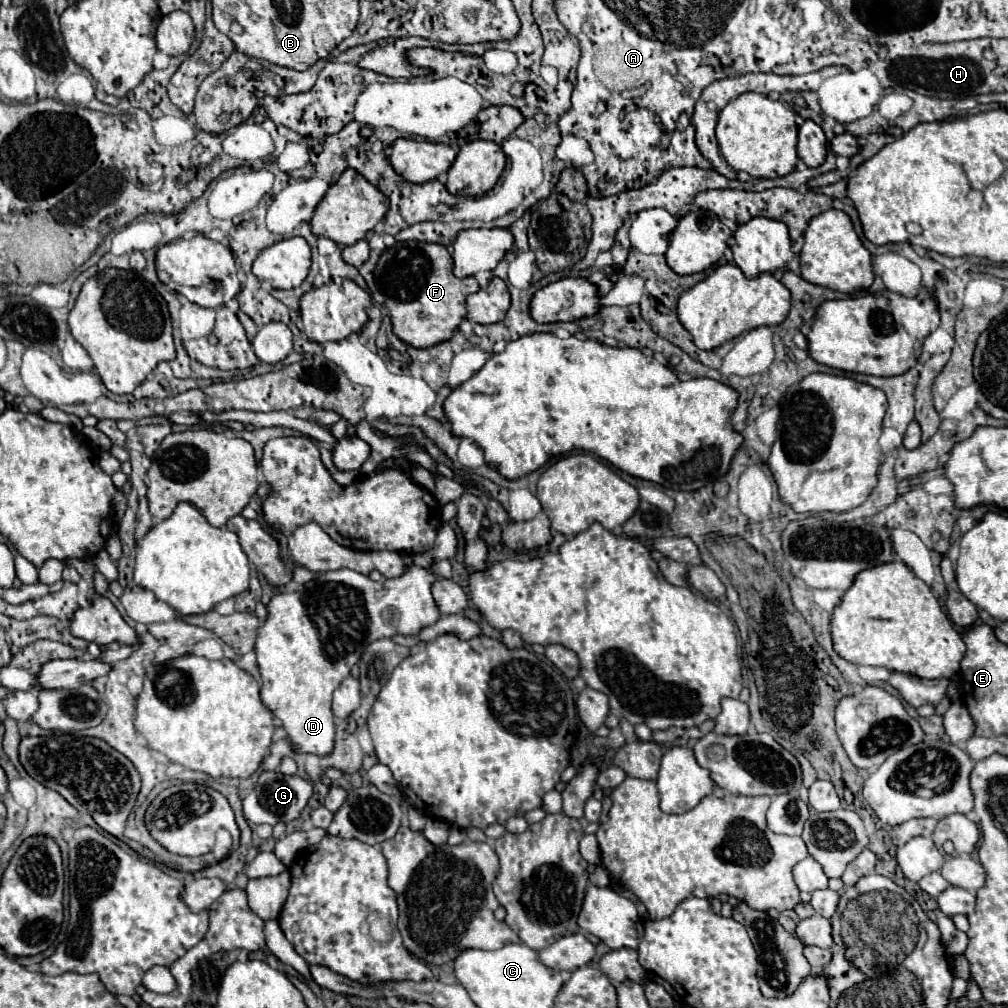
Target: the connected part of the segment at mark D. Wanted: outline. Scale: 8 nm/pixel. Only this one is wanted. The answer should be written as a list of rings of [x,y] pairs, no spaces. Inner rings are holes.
[[[410,567],[396,579],[372,581],[368,575],[352,569],[320,573],[316,581],[304,585],[302,591],[278,593],[268,605],[268,619],[258,629],[256,657],[262,677],[260,699],[282,721],[296,753],[328,755],[334,749],[334,715],[330,709],[334,689],[350,675],[350,667],[360,659],[364,647],[376,639],[400,635],[418,635],[424,627],[440,619],[440,611],[430,593],[436,577],[428,569]]]

